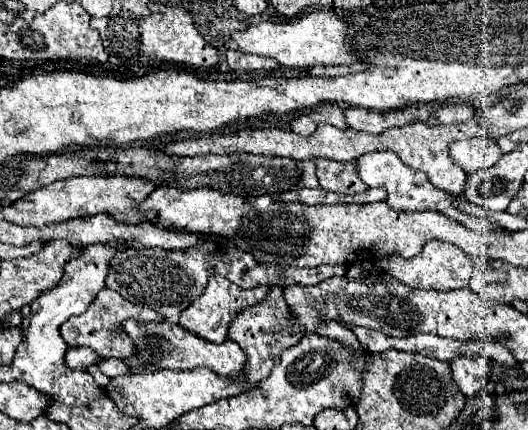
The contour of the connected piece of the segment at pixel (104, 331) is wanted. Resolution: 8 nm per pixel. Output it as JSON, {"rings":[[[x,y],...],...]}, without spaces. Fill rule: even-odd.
{"rings":[[[102,289],[98,293],[98,297],[92,301],[92,305],[82,315],[72,315],[60,327],[60,333],[62,333],[62,339],[68,345],[74,345],[74,347],[90,347],[100,357],[126,359],[126,357],[134,357],[136,355],[136,347],[134,347],[130,335],[122,327],[126,319],[136,319],[136,321],[162,321],[164,317],[160,317],[150,307],[144,307],[144,305],[136,305],[136,303],[126,301],[120,293],[116,293],[112,289]]]}

